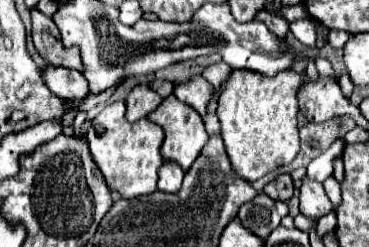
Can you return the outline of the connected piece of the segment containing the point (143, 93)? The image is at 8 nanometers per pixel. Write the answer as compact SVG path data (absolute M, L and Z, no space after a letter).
M147 83L135 85L125 99L125 103L127 103L127 121L139 121L139 119L147 117L147 113L157 109L159 101L161 101L159 93L155 93Z

